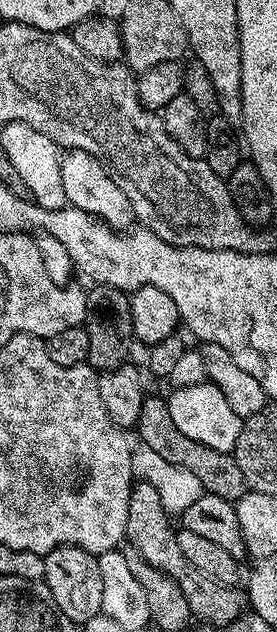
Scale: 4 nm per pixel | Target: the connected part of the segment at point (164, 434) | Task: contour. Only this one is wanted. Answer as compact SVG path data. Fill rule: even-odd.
M147 394L144 405L140 405L140 421L136 428L141 442L152 449L153 452L160 453L165 461L170 461L172 465L187 470L200 481L203 492L207 495L215 495L221 499L237 501L245 495L248 488L244 481L244 473L240 473L240 465L236 465L233 454L229 451L217 451L208 449L208 445L200 445L200 441L192 441L192 437L184 437L180 429L176 429L172 421L172 413L168 413L168 405L163 396Z

